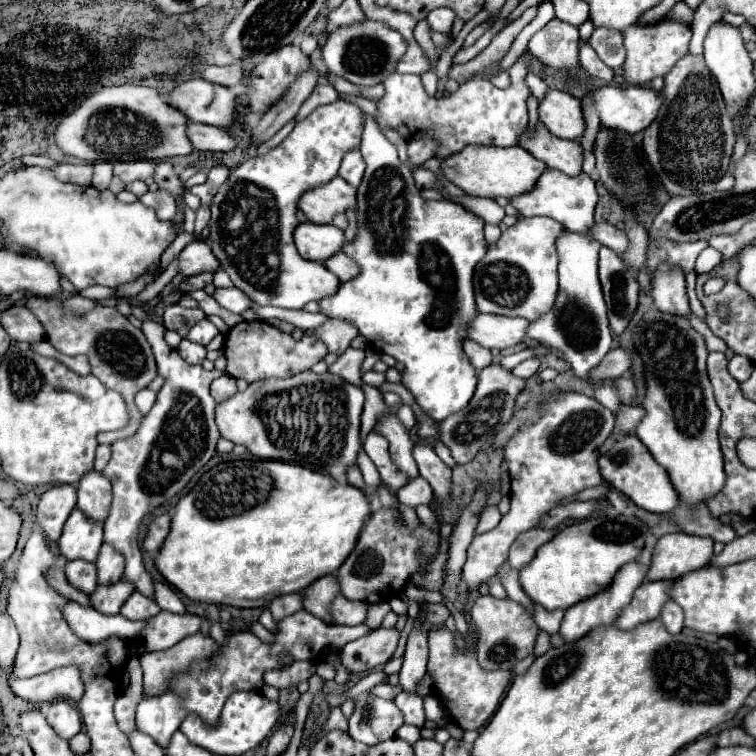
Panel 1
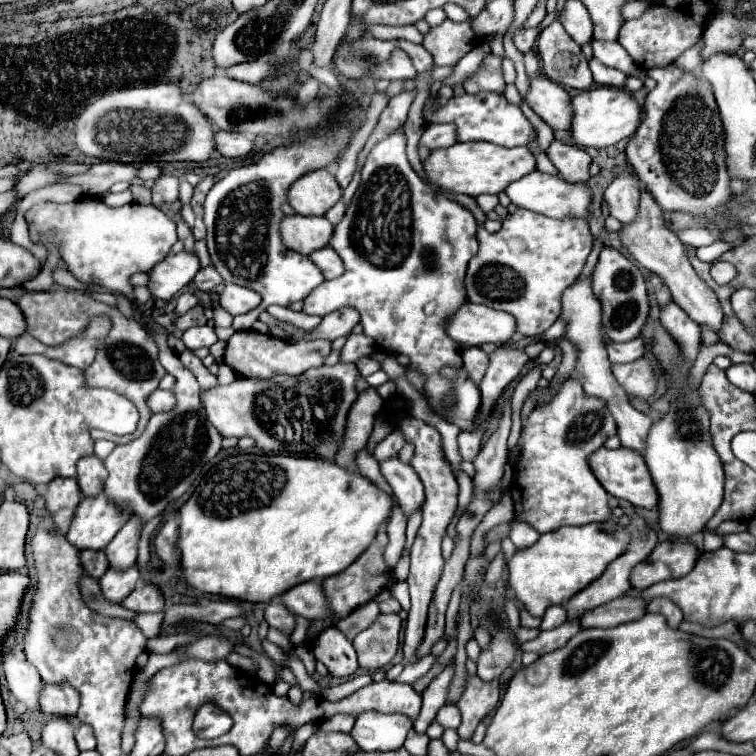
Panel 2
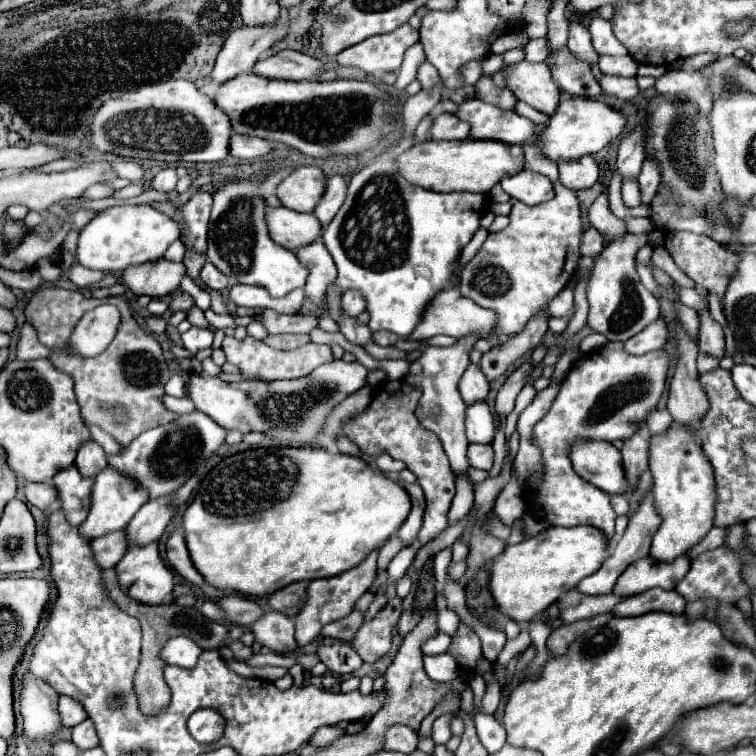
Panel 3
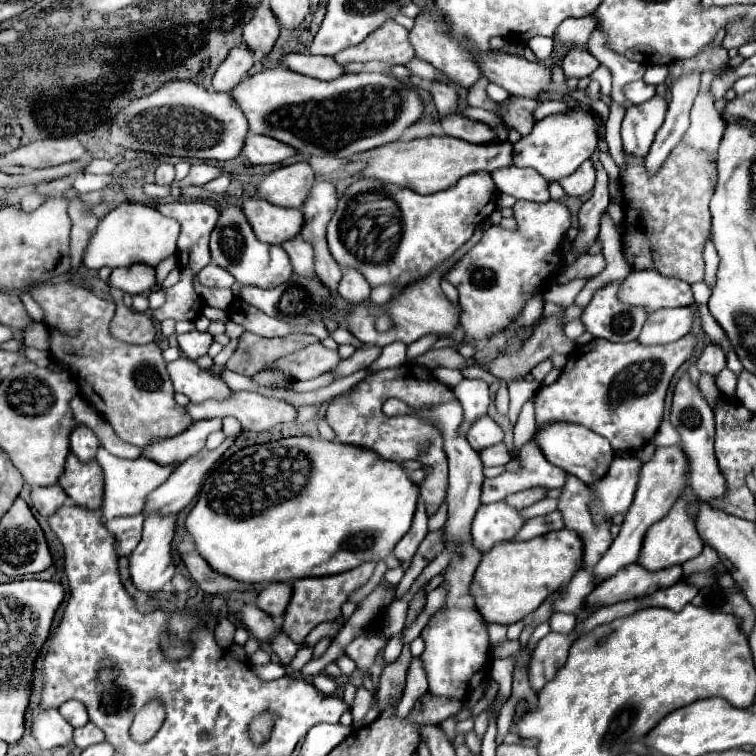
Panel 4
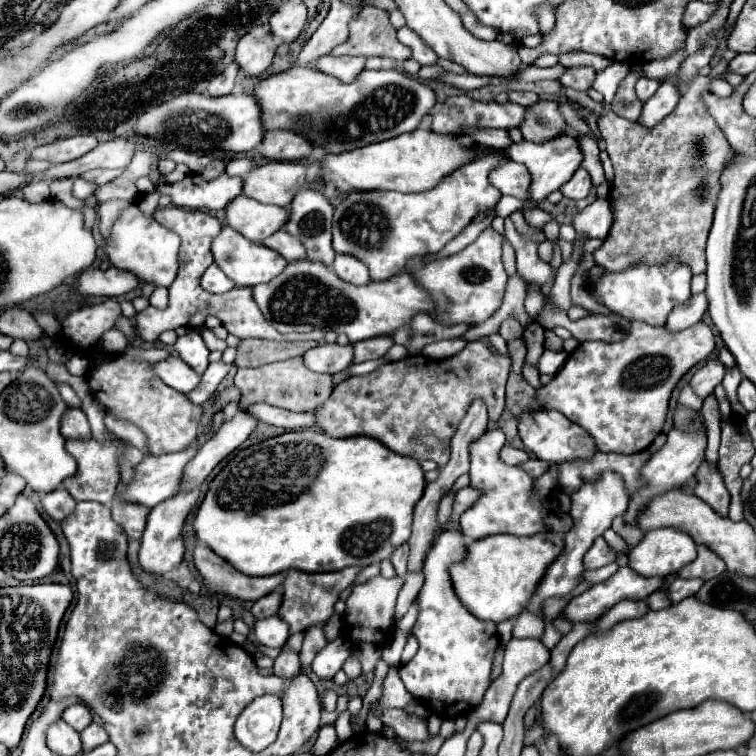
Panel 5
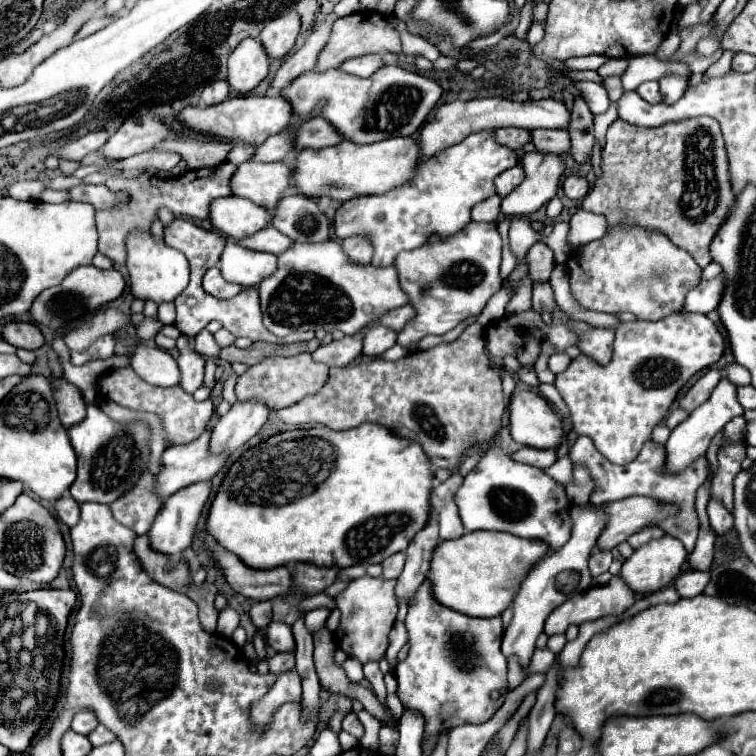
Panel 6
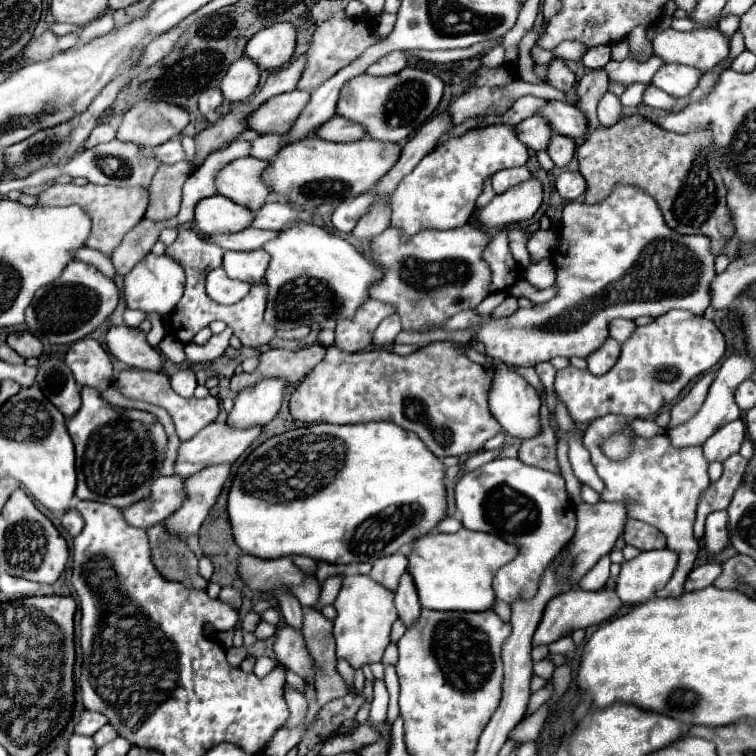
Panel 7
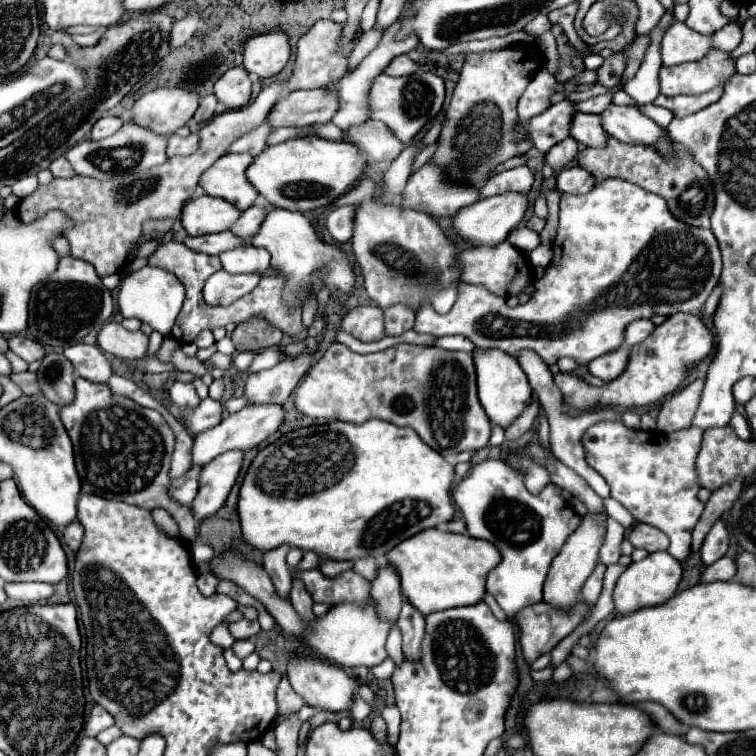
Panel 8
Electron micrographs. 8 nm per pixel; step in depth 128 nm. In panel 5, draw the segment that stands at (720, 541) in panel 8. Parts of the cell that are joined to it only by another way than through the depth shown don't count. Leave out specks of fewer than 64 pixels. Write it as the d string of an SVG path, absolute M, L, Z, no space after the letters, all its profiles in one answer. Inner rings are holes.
M706 462L698 468L696 472L698 484L694 488L694 494L698 498L702 498L704 502L708 502L708 506L712 506L712 510L716 510L716 514L720 516L728 516L728 504L730 504L730 494L718 474L716 468L708 466Z

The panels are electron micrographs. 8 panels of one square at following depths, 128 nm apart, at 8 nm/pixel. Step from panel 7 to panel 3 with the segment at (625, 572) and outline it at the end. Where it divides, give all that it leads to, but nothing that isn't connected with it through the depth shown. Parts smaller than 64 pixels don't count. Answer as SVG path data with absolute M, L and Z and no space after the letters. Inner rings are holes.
M672 424L666 434L652 438L650 472L654 478L654 504L662 516L662 524L652 536L650 558L656 562L672 562L694 548L714 526L714 468L694 434Z

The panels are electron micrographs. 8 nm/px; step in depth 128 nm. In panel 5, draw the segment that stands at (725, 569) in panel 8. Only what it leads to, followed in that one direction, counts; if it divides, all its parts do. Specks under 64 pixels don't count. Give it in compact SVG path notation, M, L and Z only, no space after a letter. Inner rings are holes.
M676 576L676 578L668 584L668 594L670 594L672 604L676 604L676 602L688 598L688 596L694 596L694 594L700 590L702 584L704 584L704 580L700 580L700 578L688 578L688 580L686 580L686 578Z

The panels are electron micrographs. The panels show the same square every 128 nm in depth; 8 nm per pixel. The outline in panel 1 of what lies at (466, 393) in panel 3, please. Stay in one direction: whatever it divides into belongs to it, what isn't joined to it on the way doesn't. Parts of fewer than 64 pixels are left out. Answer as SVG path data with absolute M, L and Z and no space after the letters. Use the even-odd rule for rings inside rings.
M464 340L464 354L468 356L470 364L476 368L476 370L482 370L486 366L492 364L492 354L488 348L472 342L472 340Z

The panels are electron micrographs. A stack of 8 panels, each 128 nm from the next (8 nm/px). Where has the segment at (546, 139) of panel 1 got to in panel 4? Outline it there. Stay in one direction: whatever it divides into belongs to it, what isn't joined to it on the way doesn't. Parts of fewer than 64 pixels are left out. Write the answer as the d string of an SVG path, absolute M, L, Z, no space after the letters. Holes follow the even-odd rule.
M586 160L576 174L570 174L568 178L560 180L560 186L568 196L584 196L594 188L594 166L590 160Z

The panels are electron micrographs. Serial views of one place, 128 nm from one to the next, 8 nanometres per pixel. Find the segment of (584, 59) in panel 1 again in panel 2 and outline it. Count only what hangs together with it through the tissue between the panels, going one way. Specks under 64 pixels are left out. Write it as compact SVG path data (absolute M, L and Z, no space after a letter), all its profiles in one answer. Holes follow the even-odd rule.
M596 58L590 60L590 70L594 76L596 84L604 84L604 86L614 86L614 88L624 88L626 86L626 74L614 68L608 68L604 64L600 64Z

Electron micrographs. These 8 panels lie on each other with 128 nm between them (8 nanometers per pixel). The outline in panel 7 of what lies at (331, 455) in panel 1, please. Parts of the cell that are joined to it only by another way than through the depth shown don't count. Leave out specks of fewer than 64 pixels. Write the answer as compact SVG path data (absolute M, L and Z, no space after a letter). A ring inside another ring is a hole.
M392 314L388 318L384 318L380 322L380 326L376 328L376 334L374 334L374 344L378 346L388 346L394 342L394 338L400 334L402 330L402 324L400 324L400 316L398 314ZM112 326L106 334L106 348L114 358L132 368L160 372L164 364L160 352L148 344L146 332L140 328Z

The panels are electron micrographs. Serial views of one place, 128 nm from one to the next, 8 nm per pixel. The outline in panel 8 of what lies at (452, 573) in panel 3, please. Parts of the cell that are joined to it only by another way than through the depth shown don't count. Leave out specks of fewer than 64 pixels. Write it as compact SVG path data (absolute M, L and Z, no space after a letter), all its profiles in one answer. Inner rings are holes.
M484 460L456 486L454 502L462 510L468 534L492 542L502 556L500 564L488 574L486 590L496 598L506 616L512 618L524 606L542 602L542 584L550 562L582 520L560 498L560 488L548 484L538 496L532 496L524 488L520 472L510 470L502 460Z

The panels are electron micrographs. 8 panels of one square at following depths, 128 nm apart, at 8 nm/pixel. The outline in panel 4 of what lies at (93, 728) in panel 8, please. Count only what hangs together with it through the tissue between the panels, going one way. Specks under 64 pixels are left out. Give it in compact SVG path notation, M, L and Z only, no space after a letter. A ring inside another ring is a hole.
M68 700L68 702L64 702L58 710L60 710L60 714L62 714L74 728L80 728L80 726L84 726L84 724L88 722L86 708L84 708L84 704L78 702L78 700Z

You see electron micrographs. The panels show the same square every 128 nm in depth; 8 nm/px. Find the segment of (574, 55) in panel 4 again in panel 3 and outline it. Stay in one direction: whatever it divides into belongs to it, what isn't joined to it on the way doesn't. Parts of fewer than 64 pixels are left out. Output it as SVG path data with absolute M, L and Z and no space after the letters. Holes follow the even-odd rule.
M578 18L570 20L568 50L572 50L572 54L576 54L576 58L580 58L582 62L588 62L588 66L594 66L598 62L598 54L590 42L590 32L578 22Z

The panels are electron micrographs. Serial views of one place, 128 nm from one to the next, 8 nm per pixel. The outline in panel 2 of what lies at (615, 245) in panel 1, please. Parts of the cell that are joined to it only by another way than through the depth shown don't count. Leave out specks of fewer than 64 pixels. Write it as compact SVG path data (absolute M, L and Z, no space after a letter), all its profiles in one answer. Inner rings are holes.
M642 188L640 190L640 206L638 206L638 216L632 220L632 224L626 224L620 232L622 244L628 248L628 252L650 272L660 276L664 284L670 288L670 294L674 302L698 324L706 324L712 332L720 332L722 326L722 308L720 302L714 294L714 290L696 276L694 268L690 266L686 258L686 246L674 236L668 226L664 226L664 214L662 208L654 202L650 190Z

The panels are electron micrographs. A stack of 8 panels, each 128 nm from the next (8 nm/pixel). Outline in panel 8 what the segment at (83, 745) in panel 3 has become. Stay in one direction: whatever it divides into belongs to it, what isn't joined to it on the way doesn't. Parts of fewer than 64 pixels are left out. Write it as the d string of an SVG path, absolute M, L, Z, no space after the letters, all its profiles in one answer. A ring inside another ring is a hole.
M110 726L110 728L106 728L104 732L100 732L100 734L96 736L96 740L98 740L98 742L102 742L102 744L106 746L106 744L110 744L112 740L120 738L120 736L122 736L122 730L120 730L118 726Z

